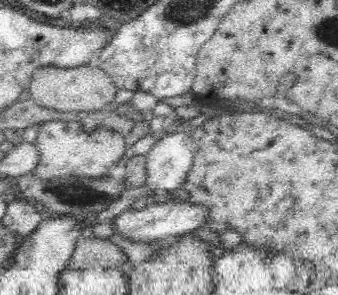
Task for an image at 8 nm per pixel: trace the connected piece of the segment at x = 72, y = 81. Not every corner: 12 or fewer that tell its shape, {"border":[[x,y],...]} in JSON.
{"border":[[99,66],[38,68],[28,91],[56,111],[112,108]]}

